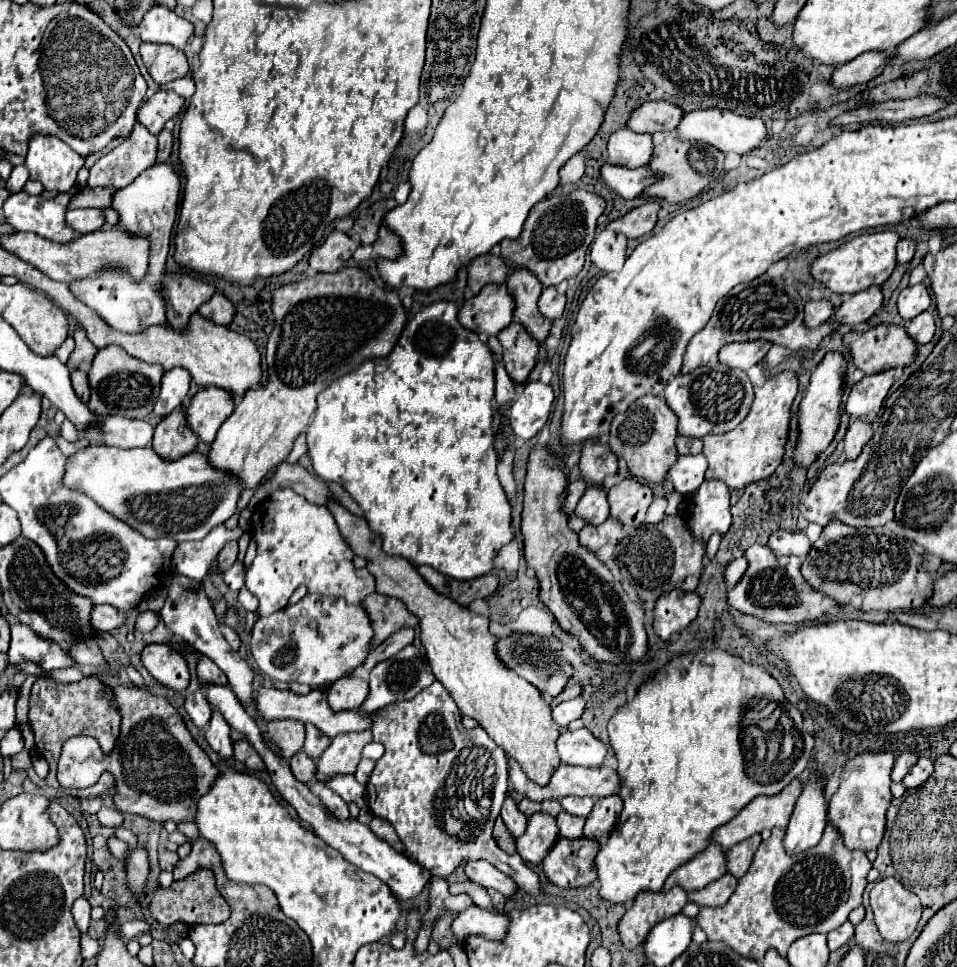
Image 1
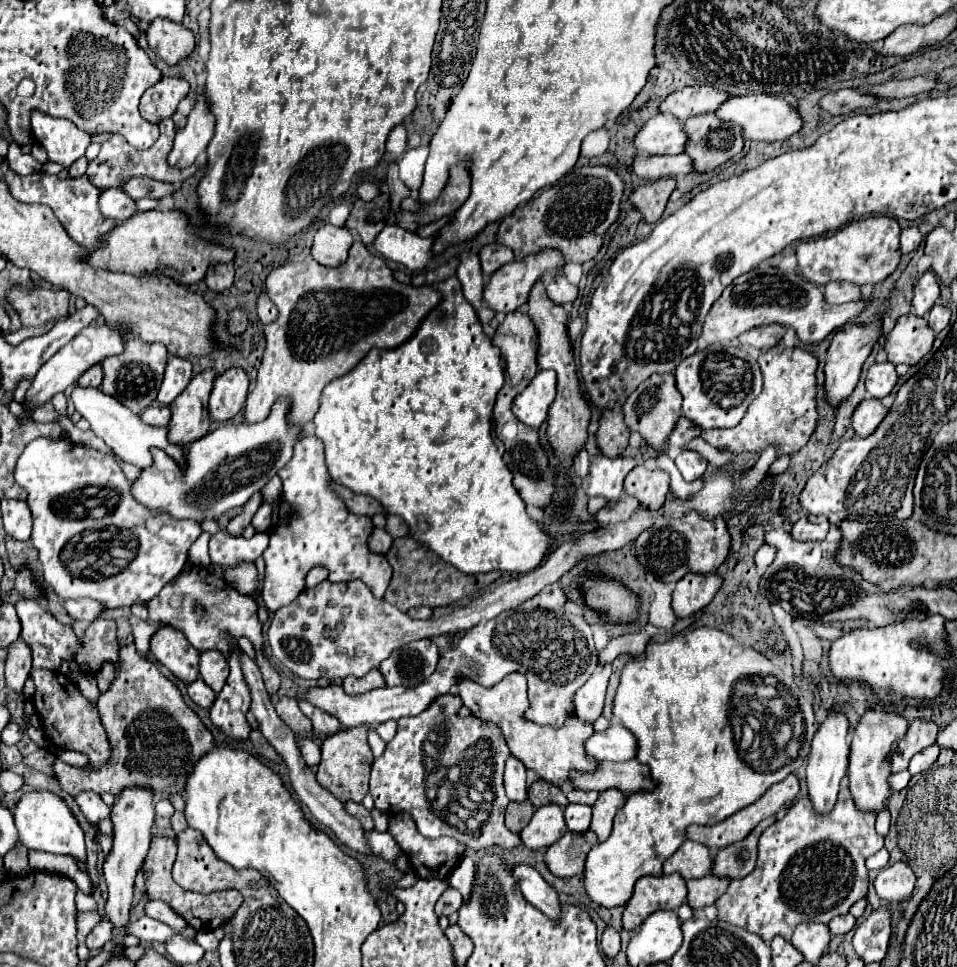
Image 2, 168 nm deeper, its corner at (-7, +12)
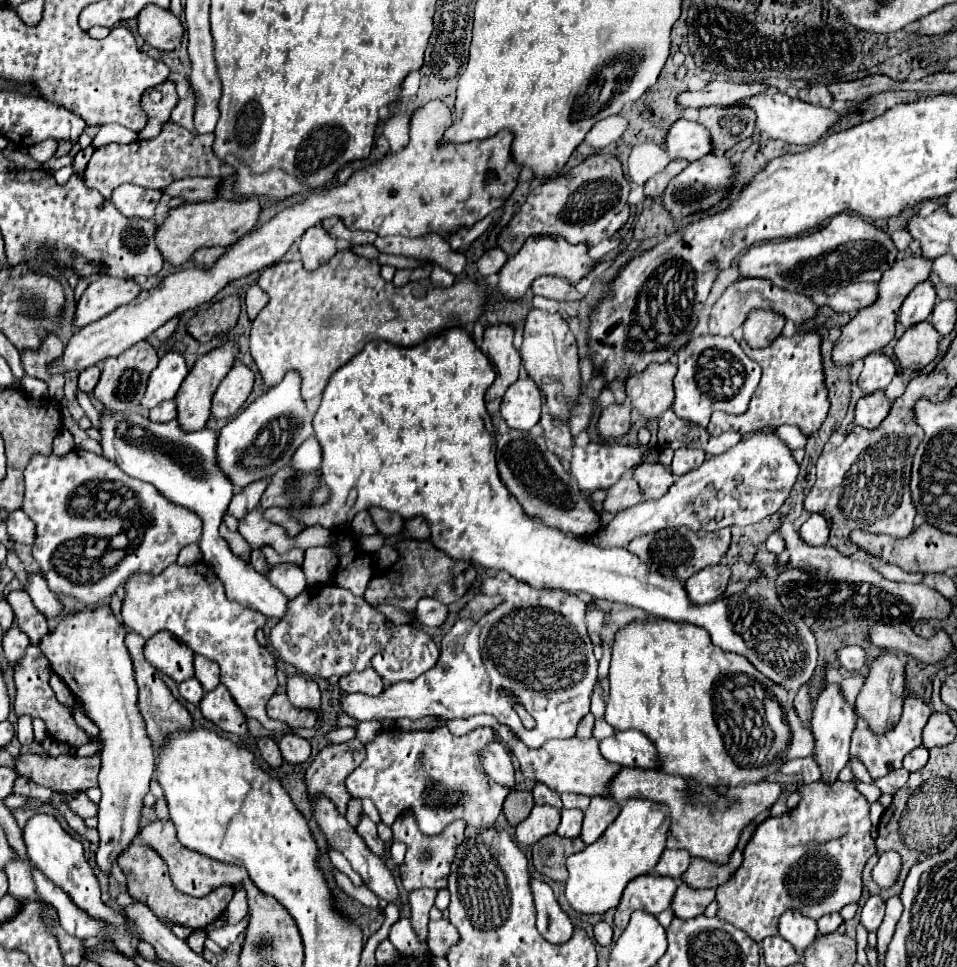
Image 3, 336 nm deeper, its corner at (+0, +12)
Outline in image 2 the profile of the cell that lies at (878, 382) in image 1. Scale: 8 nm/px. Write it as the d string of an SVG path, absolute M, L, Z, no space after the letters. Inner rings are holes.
M891 362L873 364L865 378L865 388L871 398L885 398L897 384L897 372Z

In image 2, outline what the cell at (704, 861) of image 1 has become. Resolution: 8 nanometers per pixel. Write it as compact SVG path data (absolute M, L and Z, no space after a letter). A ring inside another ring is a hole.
M687 840L665 864L663 872L681 874L685 880L703 878L713 870L713 856L705 844L695 844Z

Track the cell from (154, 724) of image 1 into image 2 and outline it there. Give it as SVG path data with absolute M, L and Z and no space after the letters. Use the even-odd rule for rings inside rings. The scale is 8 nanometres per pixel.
M133 644L119 650L117 674L109 688L99 694L97 704L113 746L111 760L101 770L75 768L55 760L55 774L61 788L73 796L89 790L97 794L121 794L129 786L149 788L165 798L171 794L181 794L195 764L215 748L211 732L185 704L179 688L147 658L139 656Z

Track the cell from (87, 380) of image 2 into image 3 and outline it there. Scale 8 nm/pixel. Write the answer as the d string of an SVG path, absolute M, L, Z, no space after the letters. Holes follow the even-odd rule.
M90 366L90 368L86 368L86 370L80 372L78 388L90 394L94 390L94 386L98 384L98 380L100 380L100 368L98 366Z

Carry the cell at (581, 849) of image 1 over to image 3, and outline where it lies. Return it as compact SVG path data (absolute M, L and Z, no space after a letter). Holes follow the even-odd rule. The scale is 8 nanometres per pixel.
M550 834L532 846L532 862L540 874L556 882L564 882L568 876L566 858L580 850L584 850L584 842L580 838L562 838L558 834Z

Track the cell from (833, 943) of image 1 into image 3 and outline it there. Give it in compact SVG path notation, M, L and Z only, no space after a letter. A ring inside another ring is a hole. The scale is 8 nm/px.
M836 912L834 914L826 914L826 916L822 916L818 920L818 930L820 930L820 934L830 934L830 932L836 932L842 922L844 920L842 920L840 914L836 914Z

